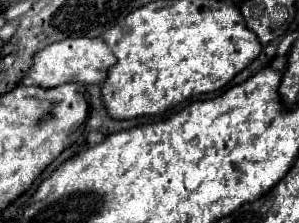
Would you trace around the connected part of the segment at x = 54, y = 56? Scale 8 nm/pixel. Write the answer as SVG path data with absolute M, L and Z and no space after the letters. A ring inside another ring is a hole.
M67 38L39 50L33 56L33 64L25 76L41 88L55 88L67 82L101 84L107 78L109 66L113 64L115 64L115 56L107 50L101 38Z

